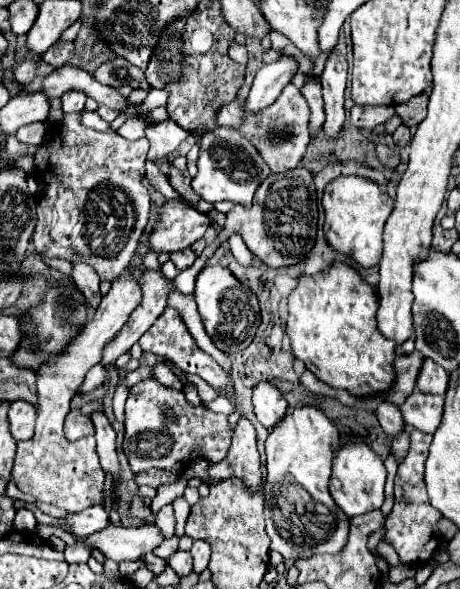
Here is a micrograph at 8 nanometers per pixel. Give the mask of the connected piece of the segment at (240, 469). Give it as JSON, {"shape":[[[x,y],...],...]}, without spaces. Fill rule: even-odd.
{"shape":[[[241,418],[235,426],[231,448],[225,460],[207,468],[209,478],[239,478],[251,492],[259,490],[261,484],[261,462],[255,442],[255,428],[247,418]]]}

